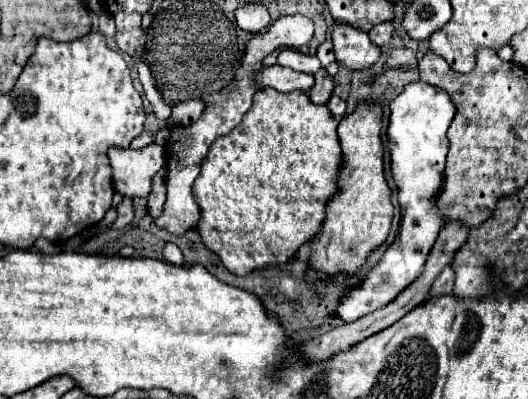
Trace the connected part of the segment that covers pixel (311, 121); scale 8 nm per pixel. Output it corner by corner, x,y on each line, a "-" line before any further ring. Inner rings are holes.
264,87
258,93
254,93
252,107
244,113
240,125
234,127
228,135
216,139
212,143
206,159
202,161
202,171
200,171
198,179
192,185
196,203
200,207
200,221
198,221
196,229
198,229
204,245
220,257
220,261
224,263
224,267
230,273
234,273
234,275
246,275
252,269
262,269
262,267
268,267
268,265
274,265
274,263
284,263
284,261
288,261
290,257
296,255
296,251
300,249
300,245
304,245
310,237
314,237
320,231
324,215
326,215
324,207
326,207
326,201
336,191
334,177
336,177
336,171
338,171
338,167
342,163
342,149
340,149
340,143
338,143
336,127
338,127
338,121
334,121
334,117
326,109
326,105
314,105
314,103
310,103
310,99
308,99
308,95
304,91
280,93
280,91
272,89
272,87

